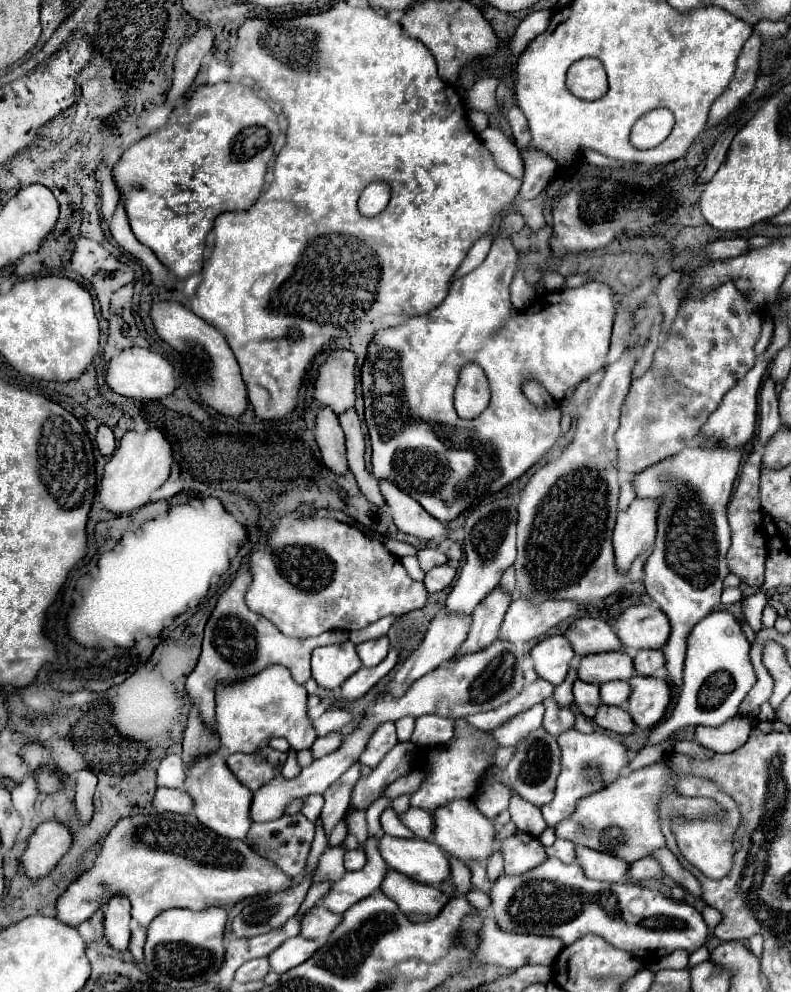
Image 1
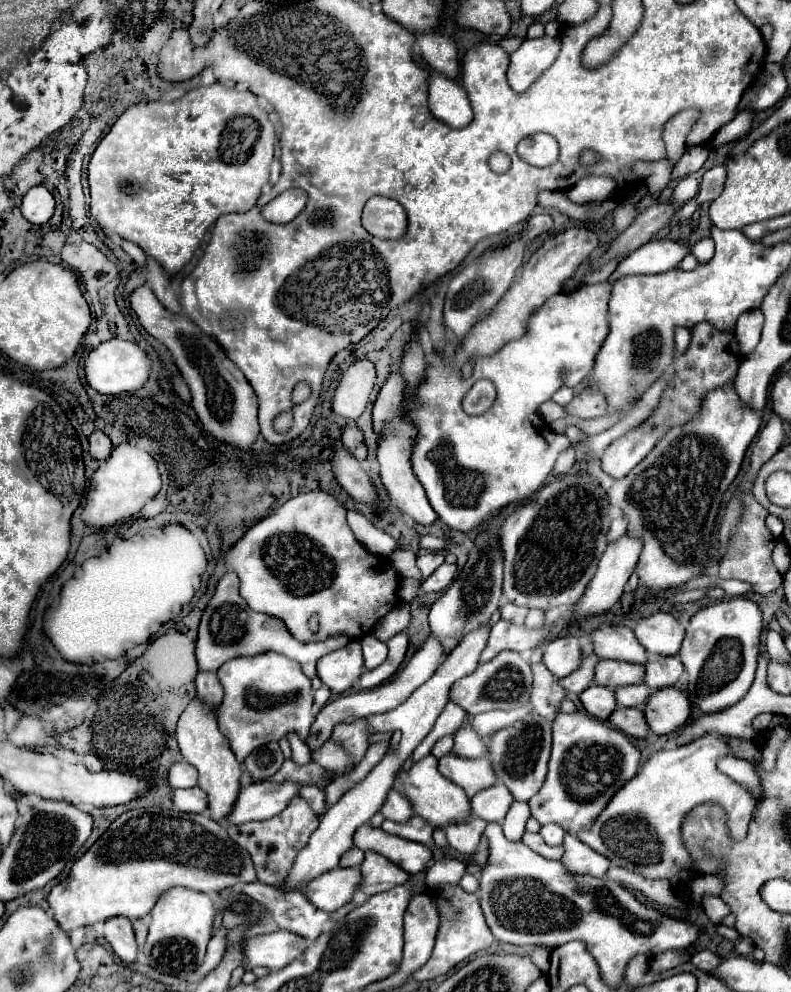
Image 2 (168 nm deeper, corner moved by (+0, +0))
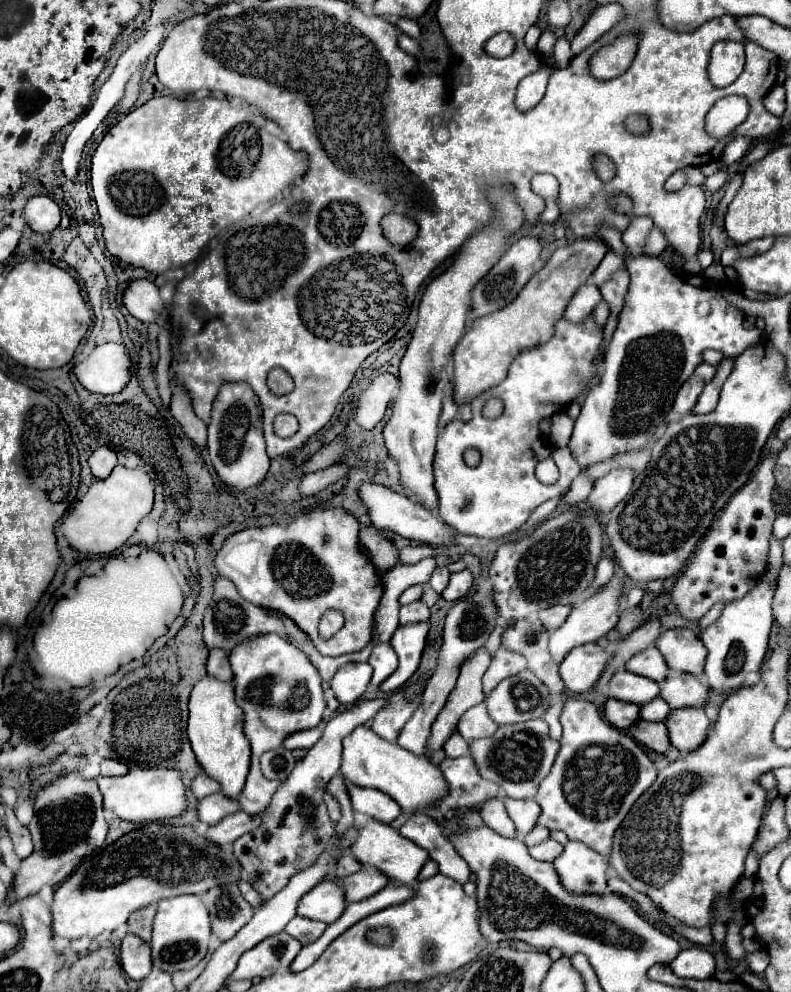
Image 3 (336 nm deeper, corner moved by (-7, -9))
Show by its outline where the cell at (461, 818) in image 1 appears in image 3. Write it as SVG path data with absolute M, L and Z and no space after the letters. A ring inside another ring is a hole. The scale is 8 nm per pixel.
M367 726L355 728L343 740L343 764L339 772L355 786L375 788L389 794L405 812L433 806L437 798L443 798L447 794L447 784L437 766L433 766L423 756L415 756L397 744L385 742Z

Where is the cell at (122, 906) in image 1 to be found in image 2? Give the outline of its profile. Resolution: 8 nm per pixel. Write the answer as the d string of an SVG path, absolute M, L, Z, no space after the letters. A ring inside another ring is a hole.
M126 917L106 919L104 921L104 939L112 945L114 953L124 963L134 963L136 961L138 945L134 941L134 929L132 929L130 919L126 919Z

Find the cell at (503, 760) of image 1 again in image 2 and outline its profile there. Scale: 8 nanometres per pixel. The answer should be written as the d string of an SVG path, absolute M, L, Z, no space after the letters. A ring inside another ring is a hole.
M466 721L460 731L454 733L454 749L452 753L458 753L458 757L488 757L488 747L482 743L482 739L470 729L470 721Z

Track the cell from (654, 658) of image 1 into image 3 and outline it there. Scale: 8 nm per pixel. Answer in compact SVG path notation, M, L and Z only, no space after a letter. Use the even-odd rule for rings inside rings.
M677 674L661 684L661 698L669 702L673 710L703 706L709 698L709 688L693 674Z

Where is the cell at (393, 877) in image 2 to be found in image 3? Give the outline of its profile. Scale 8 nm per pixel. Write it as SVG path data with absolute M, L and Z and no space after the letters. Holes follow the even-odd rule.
M363 866L359 872L345 876L345 878L335 878L335 880L343 888L347 902L365 900L389 884L389 878L381 874L379 870L375 870L373 866Z

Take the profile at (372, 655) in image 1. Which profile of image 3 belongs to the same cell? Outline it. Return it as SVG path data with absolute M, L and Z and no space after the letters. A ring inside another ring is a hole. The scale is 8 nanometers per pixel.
M379 644L373 648L369 664L373 666L371 686L379 686L385 678L389 678L397 670L397 654L391 650L389 644Z

